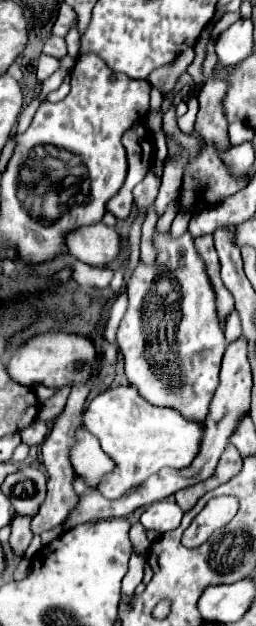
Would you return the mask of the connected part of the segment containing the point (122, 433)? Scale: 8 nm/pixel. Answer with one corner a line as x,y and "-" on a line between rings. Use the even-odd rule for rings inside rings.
113,387
97,395
83,415
83,425
99,437
103,451
115,461
115,471
99,487
107,499
121,499
131,487
139,487
163,467
189,467
199,453
205,427
205,423
195,423
171,407
147,403
135,387

